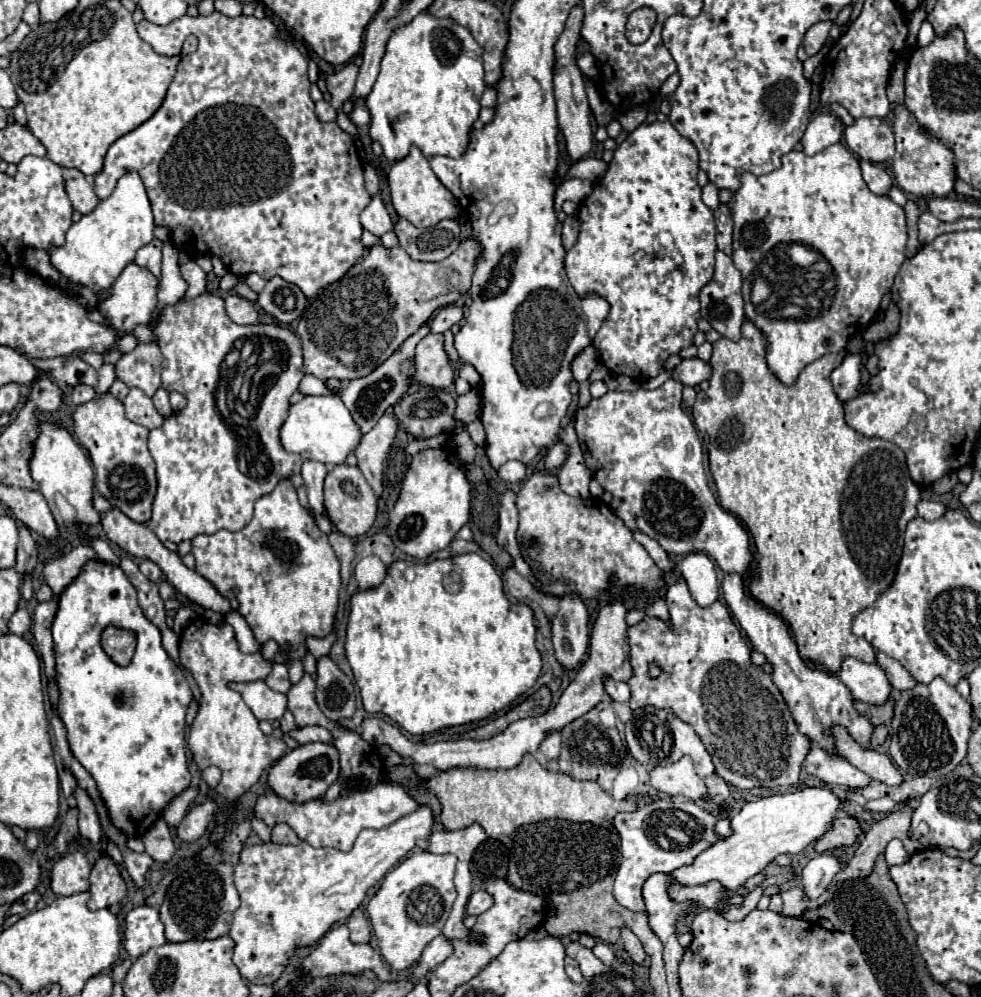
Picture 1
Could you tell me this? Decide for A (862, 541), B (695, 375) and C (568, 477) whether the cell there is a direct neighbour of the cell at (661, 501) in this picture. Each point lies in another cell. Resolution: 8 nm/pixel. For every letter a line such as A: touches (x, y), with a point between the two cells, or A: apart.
A: touches (739, 520)
B: touches (677, 381)
C: touches (580, 446)

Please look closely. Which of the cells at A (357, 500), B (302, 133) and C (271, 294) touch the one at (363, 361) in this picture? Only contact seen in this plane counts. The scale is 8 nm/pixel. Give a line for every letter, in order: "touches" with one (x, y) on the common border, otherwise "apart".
A: apart
B: touches (341, 277)
C: touches (302, 312)

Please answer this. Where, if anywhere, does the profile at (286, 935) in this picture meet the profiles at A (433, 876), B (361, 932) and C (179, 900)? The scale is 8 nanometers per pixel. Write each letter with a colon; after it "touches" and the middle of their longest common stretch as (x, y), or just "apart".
A: touches (397, 863)
B: touches (352, 912)
C: touches (238, 895)

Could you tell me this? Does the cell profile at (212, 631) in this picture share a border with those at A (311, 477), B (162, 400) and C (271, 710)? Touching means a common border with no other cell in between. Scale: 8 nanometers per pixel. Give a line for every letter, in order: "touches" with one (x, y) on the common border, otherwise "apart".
A: apart
B: apart
C: touches (243, 698)

